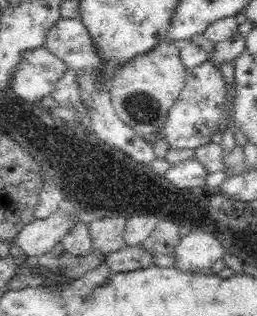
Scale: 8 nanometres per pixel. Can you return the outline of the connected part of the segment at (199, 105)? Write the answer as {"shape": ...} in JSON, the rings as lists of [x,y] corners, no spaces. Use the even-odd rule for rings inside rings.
{"shape":[[[208,60],[187,69],[186,81],[179,98],[169,109],[165,126],[153,134],[147,134],[144,138],[154,146],[158,140],[165,140],[170,148],[195,148],[211,142],[215,130],[220,128],[224,132],[227,128],[227,115],[223,107],[227,94],[225,83],[219,67],[211,64]]]}

